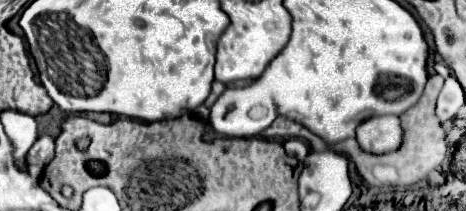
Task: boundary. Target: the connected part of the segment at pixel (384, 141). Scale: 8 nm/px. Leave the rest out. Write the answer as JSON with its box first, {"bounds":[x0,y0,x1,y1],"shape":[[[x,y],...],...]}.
{"bounds":[356,116,404,152],"shape":[[[378,116],[358,126],[356,140],[360,148],[364,148],[364,152],[394,152],[394,148],[400,148],[404,140],[404,128],[398,116]]]}

